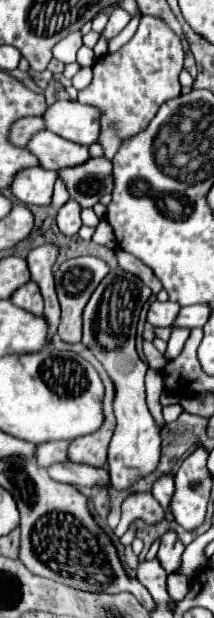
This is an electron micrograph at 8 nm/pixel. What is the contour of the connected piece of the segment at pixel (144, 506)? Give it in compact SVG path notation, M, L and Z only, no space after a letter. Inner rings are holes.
M131 493L123 505L121 505L121 511L123 511L123 517L119 521L119 525L115 527L113 535L119 539L133 521L145 521L147 525L157 525L163 521L165 517L165 511L163 507L157 503L155 505L155 499L151 493Z

